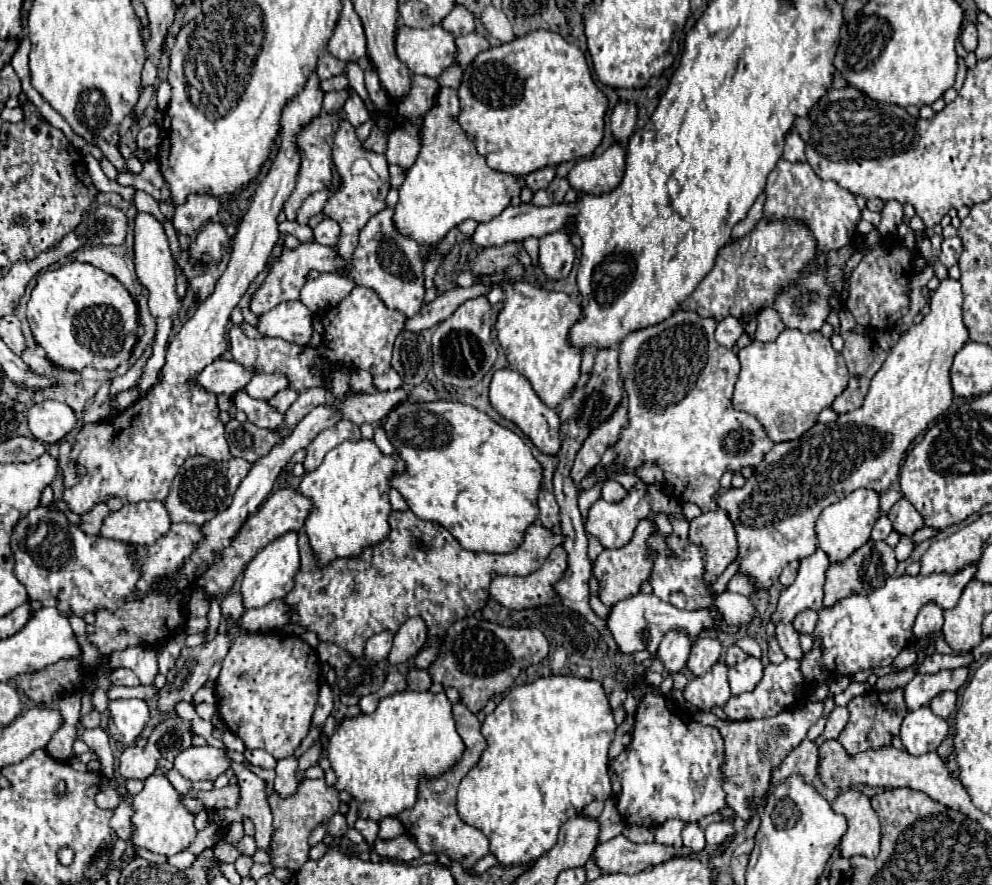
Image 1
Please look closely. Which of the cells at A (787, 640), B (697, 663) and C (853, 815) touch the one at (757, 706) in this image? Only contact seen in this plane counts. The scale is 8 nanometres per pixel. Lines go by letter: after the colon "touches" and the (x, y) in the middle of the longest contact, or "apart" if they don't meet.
A: touches (793, 659)
B: apart
C: apart

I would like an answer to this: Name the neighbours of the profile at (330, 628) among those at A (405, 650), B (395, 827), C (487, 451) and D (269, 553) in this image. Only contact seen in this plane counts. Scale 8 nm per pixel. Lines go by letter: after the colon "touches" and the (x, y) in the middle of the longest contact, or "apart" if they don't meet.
A: touches (412, 618)
B: apart
C: touches (459, 541)
D: touches (299, 565)

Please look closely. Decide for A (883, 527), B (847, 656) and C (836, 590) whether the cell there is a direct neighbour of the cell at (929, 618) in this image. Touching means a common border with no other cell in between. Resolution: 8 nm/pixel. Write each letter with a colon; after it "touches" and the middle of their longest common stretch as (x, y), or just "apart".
A: apart
B: touches (919, 611)
C: apart

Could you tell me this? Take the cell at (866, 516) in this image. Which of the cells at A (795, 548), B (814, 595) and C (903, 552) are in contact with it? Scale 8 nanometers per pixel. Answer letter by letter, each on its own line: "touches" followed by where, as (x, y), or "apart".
A: touches (836, 502)
B: touches (825, 554)
C: apart

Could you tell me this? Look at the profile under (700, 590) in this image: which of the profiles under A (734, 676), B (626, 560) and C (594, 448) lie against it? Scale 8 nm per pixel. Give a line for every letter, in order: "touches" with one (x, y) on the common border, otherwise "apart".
A: apart
B: touches (652, 551)
C: apart

